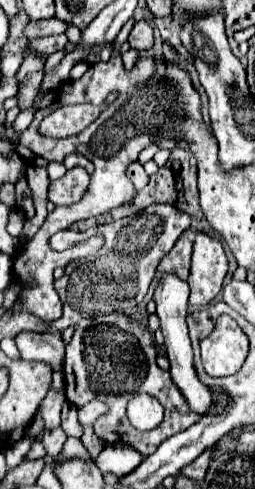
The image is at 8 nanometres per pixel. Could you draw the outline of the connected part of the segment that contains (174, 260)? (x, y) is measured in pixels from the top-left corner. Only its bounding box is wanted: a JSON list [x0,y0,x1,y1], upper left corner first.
[154,235,192,283]

